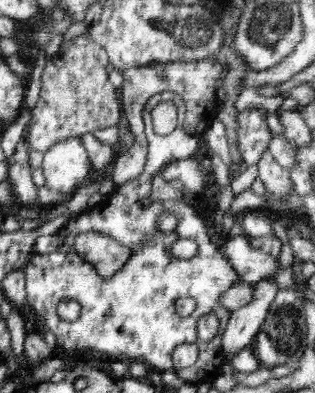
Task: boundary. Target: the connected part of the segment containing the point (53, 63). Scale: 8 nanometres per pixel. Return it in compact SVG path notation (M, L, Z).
M89 34L72 35L69 43L61 45L59 50L51 55L41 75L40 98L32 110L32 118L24 131L22 140L26 147L45 153L52 145L63 139L117 125L121 117L121 105L116 94L117 88L111 84L109 74L105 70L107 64L108 55L105 48L93 41Z

